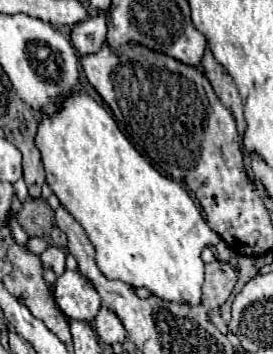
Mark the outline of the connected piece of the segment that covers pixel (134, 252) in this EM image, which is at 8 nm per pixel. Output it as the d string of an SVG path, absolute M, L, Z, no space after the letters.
M77 92L77 94L71 94L67 100L61 102L61 108L53 114L53 116L45 116L39 124L39 132L37 132L37 138L35 138L35 144L37 148L41 150L41 156L43 156L43 166L45 166L45 174L47 174L47 184L51 186L51 190L57 194L59 202L67 208L67 212L79 220L79 224L83 226L87 238L91 240L91 244L95 246L95 252L97 252L97 266L99 270L109 278L109 280L121 280L133 288L147 288L151 296L157 296L165 302L179 302L179 304L189 304L189 306L197 306L201 304L203 300L203 280L205 280L205 262L201 260L201 252L203 248L209 244L209 242L219 242L219 236L207 226L207 222L203 220L201 212L197 210L195 202L191 200L191 196L187 194L187 190L173 182L171 178L165 178L161 176L135 148L133 144L121 134L119 126L115 124L111 112L95 102L91 96L83 94L83 92Z

